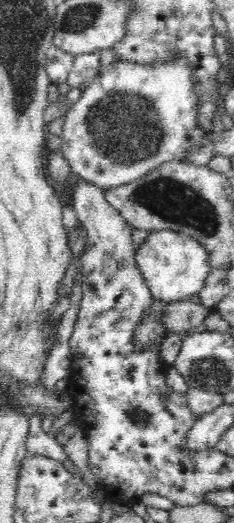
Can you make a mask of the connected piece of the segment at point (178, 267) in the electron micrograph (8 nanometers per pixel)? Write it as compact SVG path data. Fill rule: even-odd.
M174 229L149 231L134 256L137 268L147 283L152 296L165 302L173 302L197 296L203 288L209 265L203 245L183 232Z

